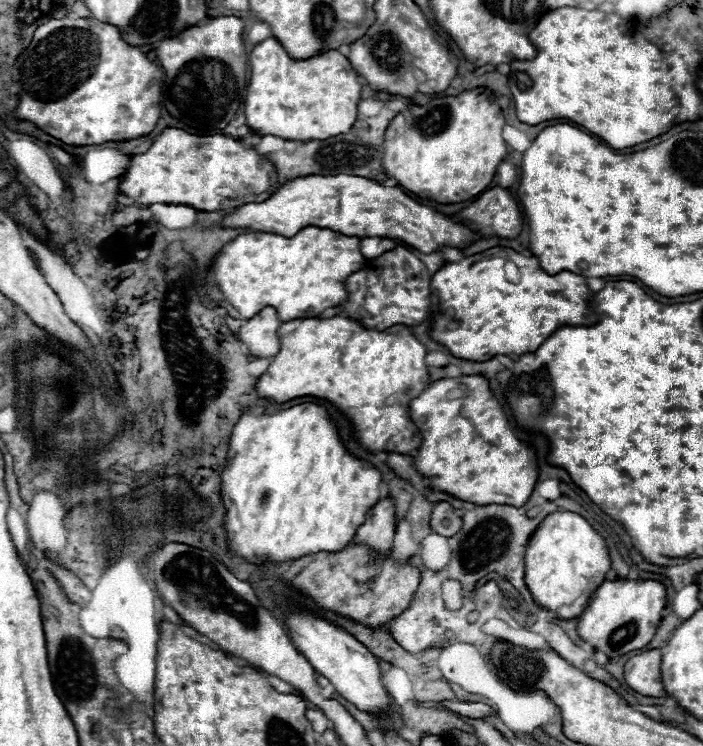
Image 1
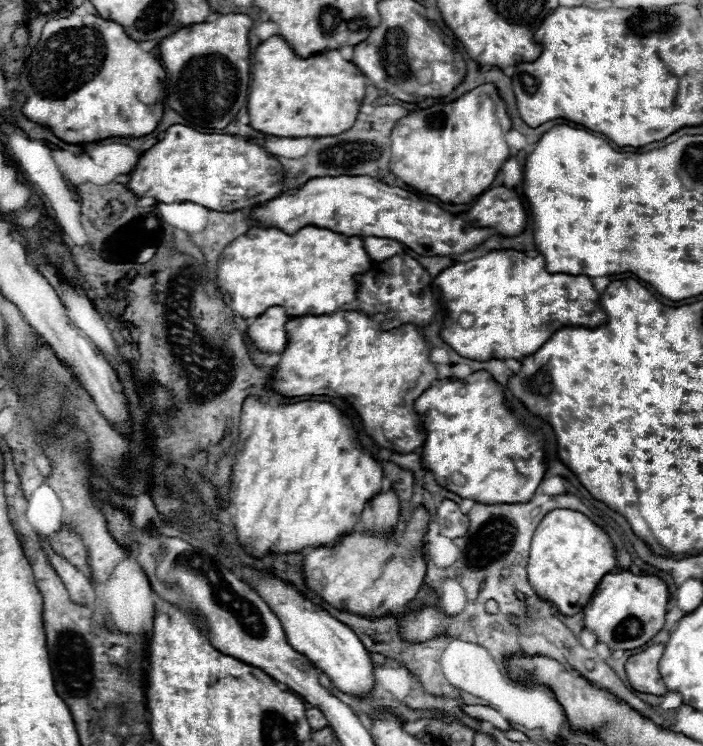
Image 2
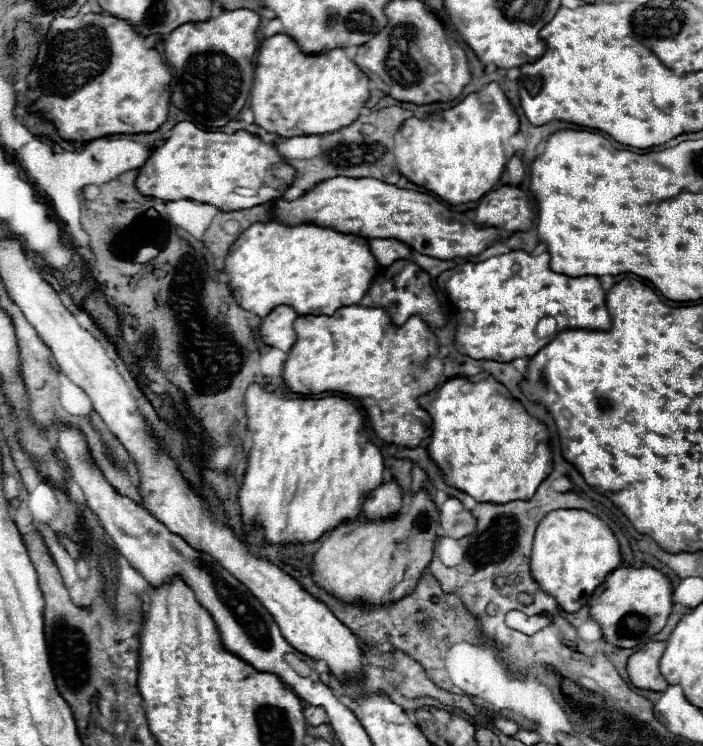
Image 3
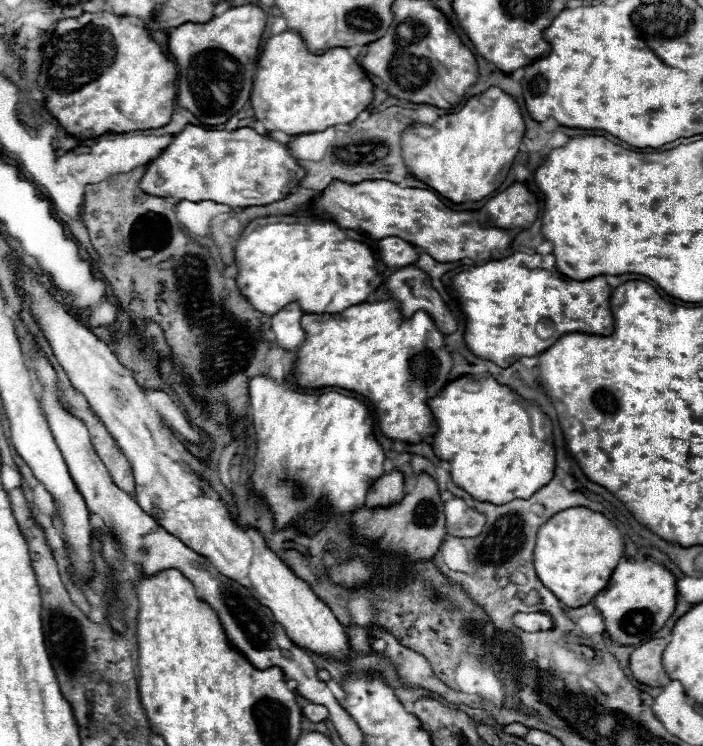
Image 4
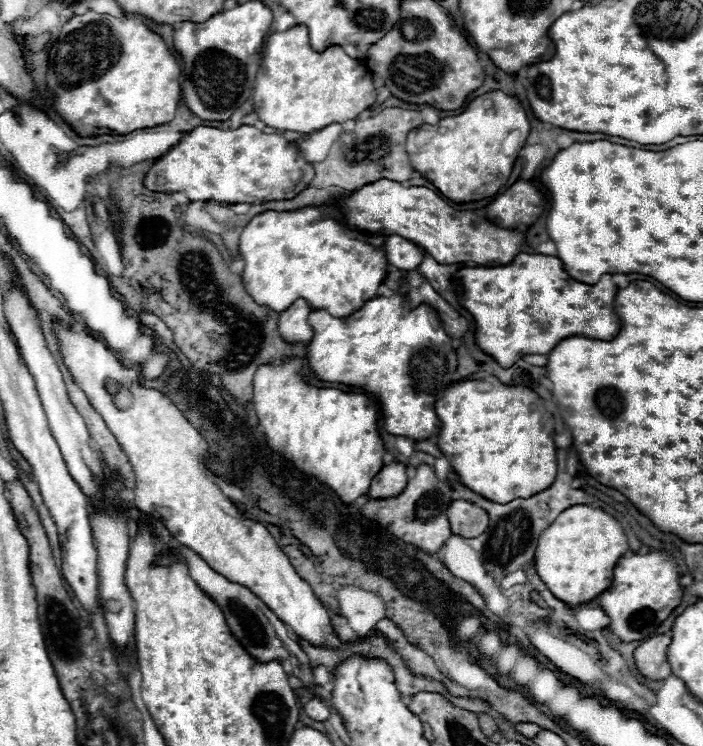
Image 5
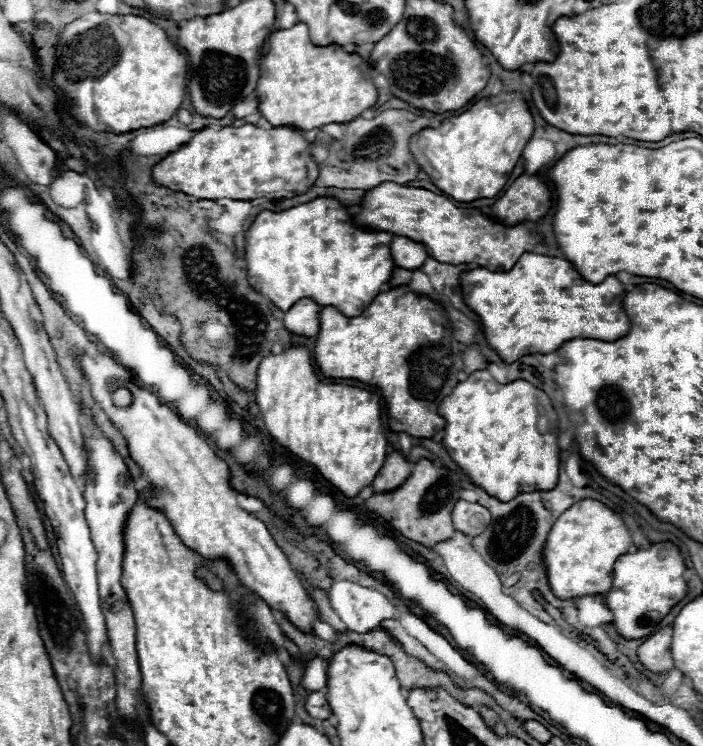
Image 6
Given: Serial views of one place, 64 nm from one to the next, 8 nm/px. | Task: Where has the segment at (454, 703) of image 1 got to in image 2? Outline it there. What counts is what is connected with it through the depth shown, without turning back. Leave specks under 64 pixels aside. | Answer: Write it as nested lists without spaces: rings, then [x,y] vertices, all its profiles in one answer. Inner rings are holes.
[[[464,704],[462,710],[464,710],[468,716],[472,716],[472,718],[492,722],[498,730],[508,730],[508,728],[510,728],[510,724],[508,724],[494,708],[490,708],[490,706],[480,706],[480,704],[478,704],[478,706],[472,706],[472,704]]]

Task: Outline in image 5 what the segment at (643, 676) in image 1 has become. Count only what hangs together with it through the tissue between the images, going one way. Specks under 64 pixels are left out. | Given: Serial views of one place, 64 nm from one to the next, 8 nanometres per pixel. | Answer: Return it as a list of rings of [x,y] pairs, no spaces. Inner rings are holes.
[[[660,634],[648,638],[634,650],[634,664],[640,676],[648,680],[666,680],[670,676],[670,664],[666,660],[666,650],[670,646],[670,636]]]

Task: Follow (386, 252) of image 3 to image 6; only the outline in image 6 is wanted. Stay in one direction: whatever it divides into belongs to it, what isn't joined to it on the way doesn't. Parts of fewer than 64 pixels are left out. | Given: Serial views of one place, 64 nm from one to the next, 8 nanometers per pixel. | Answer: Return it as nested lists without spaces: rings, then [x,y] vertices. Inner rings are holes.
[[[394,236],[392,244],[390,244],[390,252],[392,252],[392,260],[398,268],[406,268],[406,270],[416,270],[424,264],[424,260],[428,258],[428,250],[424,248],[424,244],[414,242],[410,238],[404,236]]]

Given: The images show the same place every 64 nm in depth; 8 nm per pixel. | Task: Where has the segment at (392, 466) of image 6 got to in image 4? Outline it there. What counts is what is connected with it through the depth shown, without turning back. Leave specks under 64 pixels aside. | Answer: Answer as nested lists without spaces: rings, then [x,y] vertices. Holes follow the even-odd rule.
[[[400,472],[380,476],[366,494],[366,508],[388,508],[404,498],[404,478]]]

